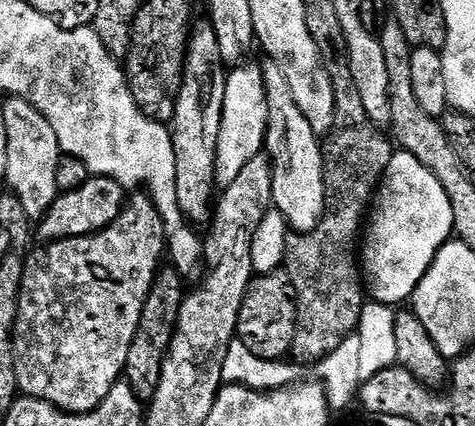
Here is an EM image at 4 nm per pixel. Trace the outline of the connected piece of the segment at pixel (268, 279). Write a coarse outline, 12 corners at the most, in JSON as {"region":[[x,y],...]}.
{"region":[[289,272],[255,276],[237,336],[281,361],[298,330]]}

